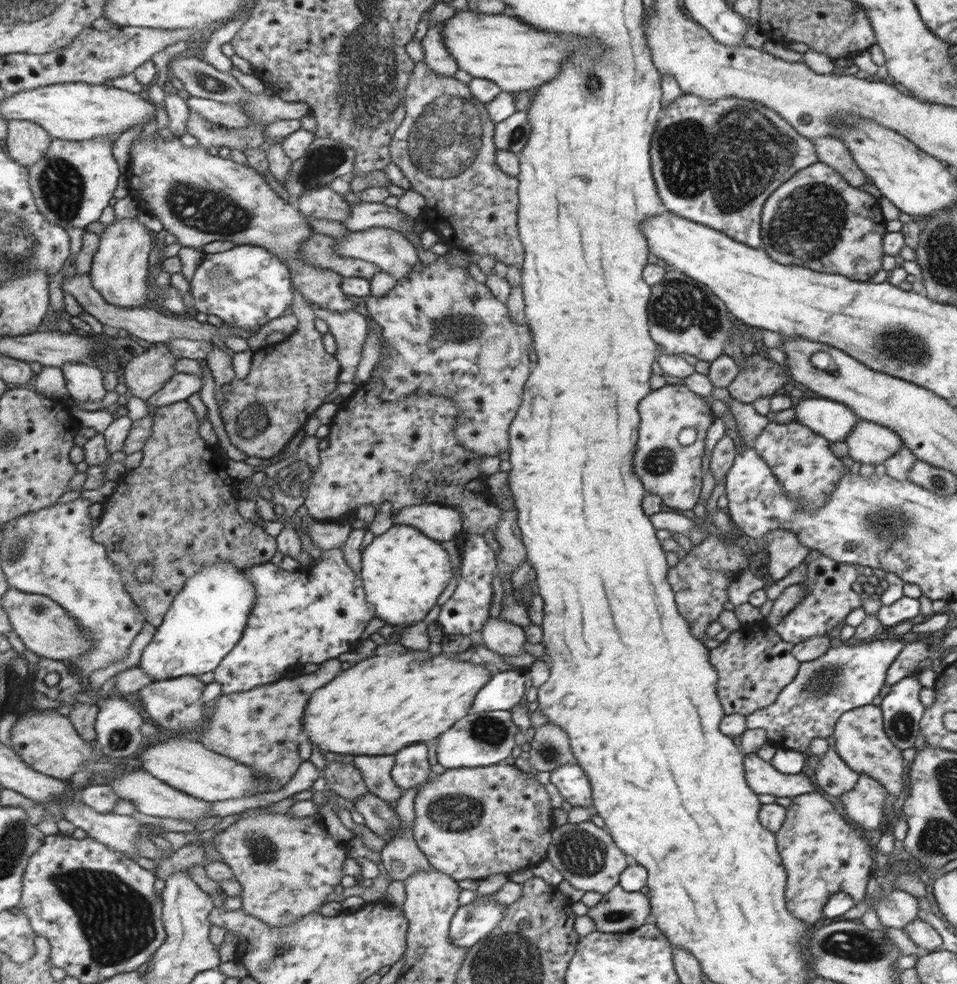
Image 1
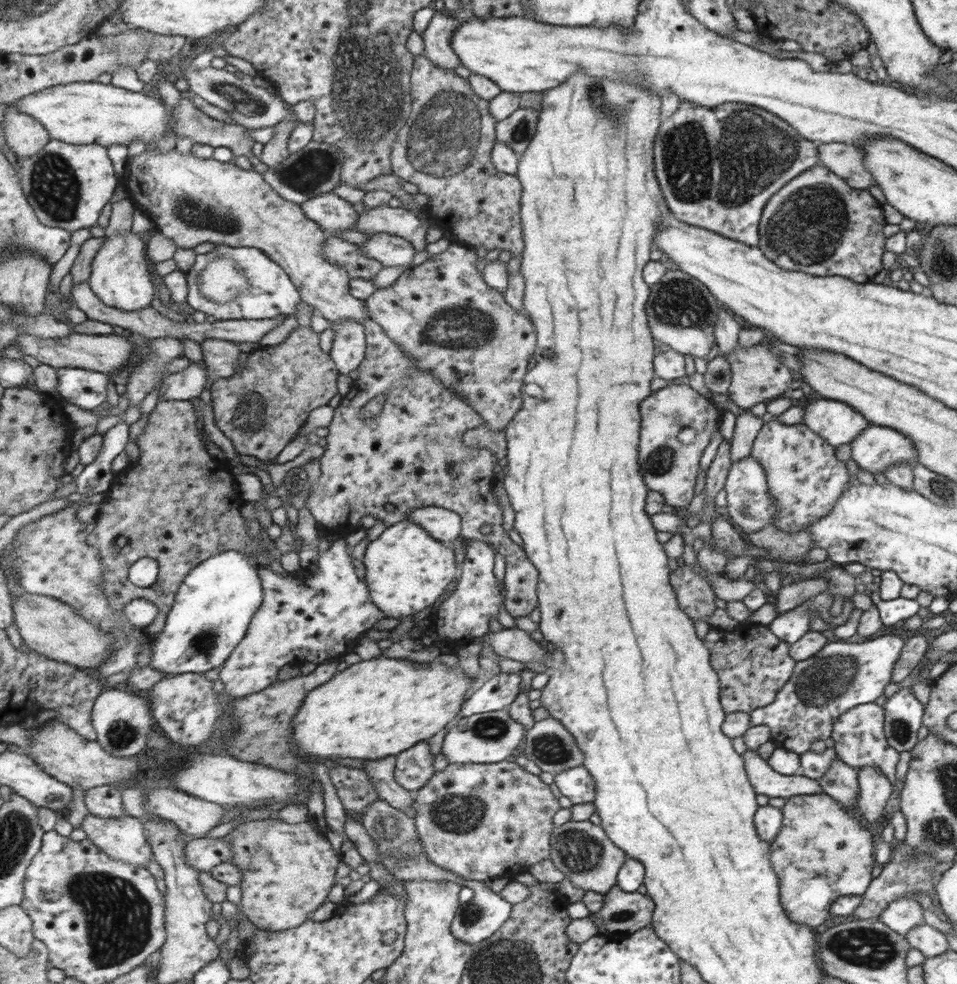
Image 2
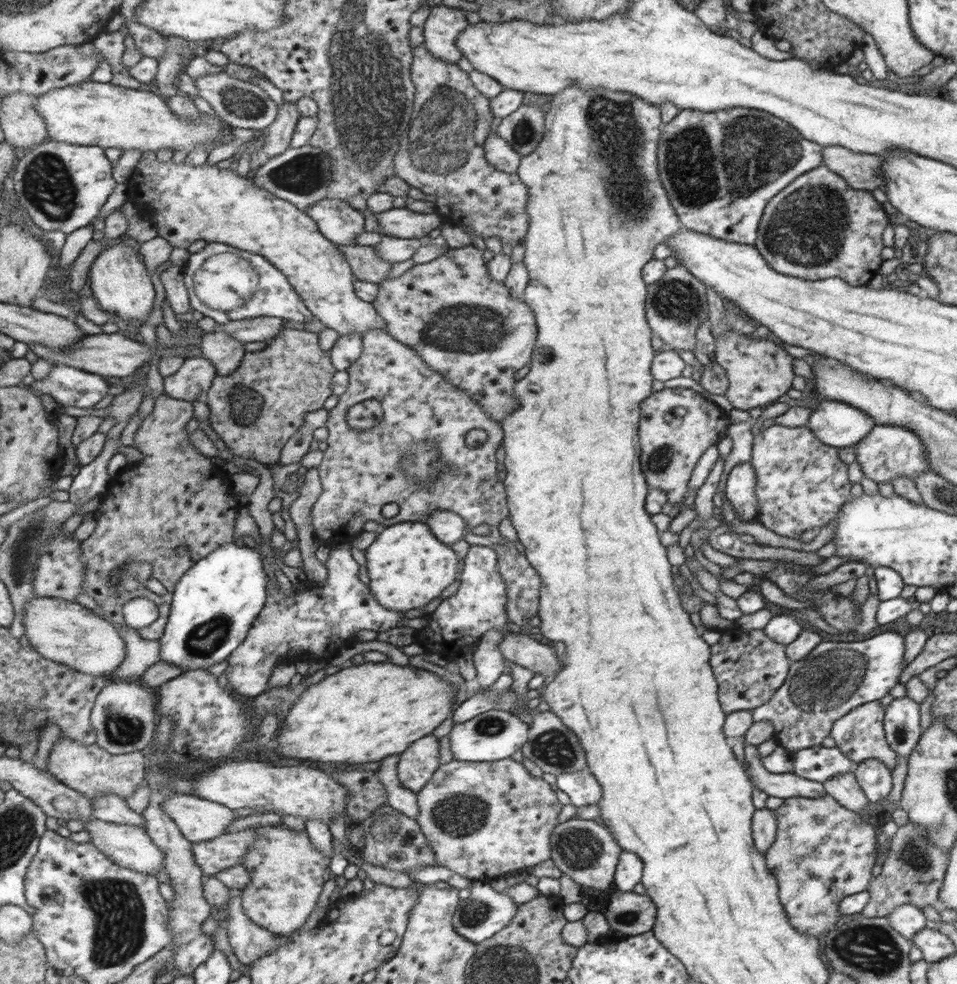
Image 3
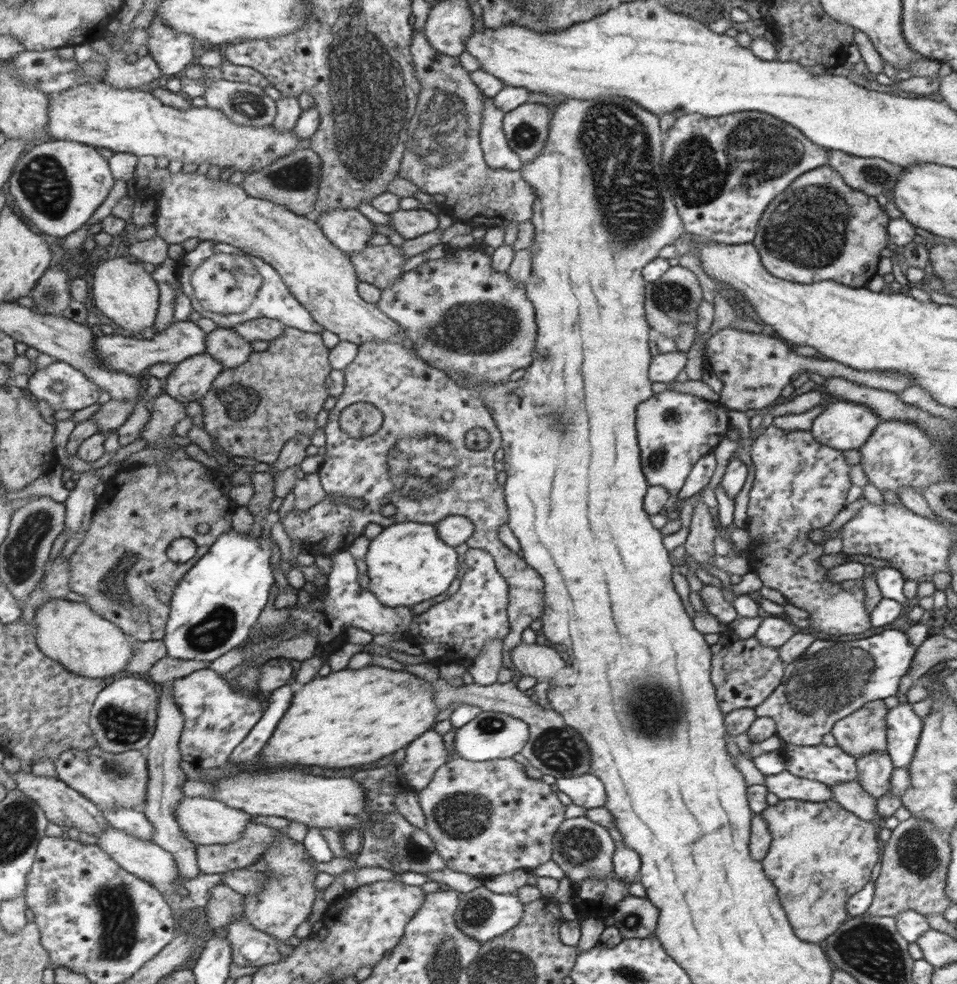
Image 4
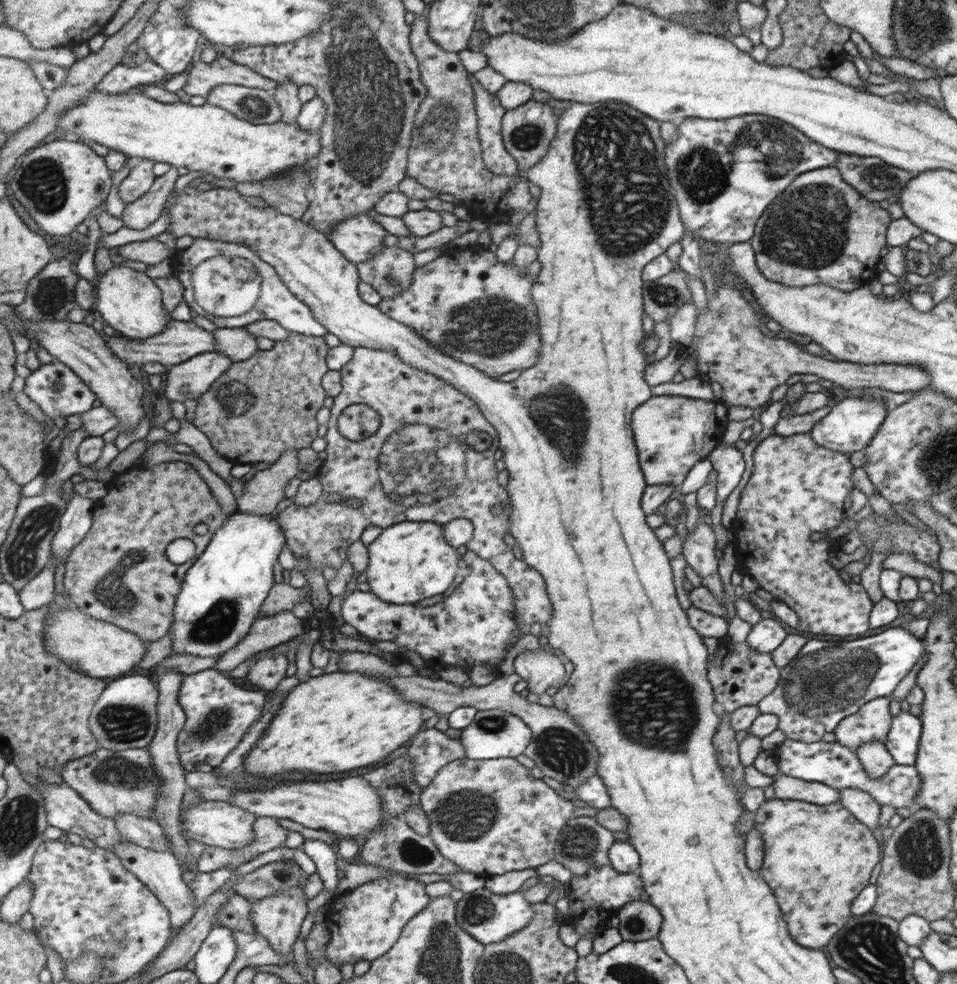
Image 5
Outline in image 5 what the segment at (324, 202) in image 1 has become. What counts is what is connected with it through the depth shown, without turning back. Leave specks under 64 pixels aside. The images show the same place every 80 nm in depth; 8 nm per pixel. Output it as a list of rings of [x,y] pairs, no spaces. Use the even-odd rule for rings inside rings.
[[[366,214],[350,216],[342,220],[330,240],[351,263],[365,263],[384,248],[381,241],[386,231]]]

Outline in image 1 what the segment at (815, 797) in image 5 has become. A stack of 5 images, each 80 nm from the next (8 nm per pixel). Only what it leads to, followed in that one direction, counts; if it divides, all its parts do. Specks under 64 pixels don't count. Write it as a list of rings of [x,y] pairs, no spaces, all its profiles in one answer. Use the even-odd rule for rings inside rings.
[[[745,753],[745,776],[752,791],[781,798],[796,797],[813,792],[813,786],[803,773],[781,774],[769,761],[763,761],[756,753]]]

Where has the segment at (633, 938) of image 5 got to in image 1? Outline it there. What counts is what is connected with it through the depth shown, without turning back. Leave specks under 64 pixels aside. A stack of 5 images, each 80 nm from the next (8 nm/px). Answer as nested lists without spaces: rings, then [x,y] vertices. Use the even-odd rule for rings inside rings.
[[[617,885],[599,903],[589,907],[586,915],[599,932],[626,932],[650,920],[650,902],[647,894],[625,892]]]

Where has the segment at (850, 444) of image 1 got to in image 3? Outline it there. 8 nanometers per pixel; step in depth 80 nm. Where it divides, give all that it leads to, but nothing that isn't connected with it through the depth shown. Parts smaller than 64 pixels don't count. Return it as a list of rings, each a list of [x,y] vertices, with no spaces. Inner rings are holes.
[[[874,425],[861,442],[855,444],[855,452],[855,461],[859,464],[864,477],[877,484],[890,483],[898,476],[915,479],[922,472],[930,472],[922,440],[913,431],[899,425]]]

